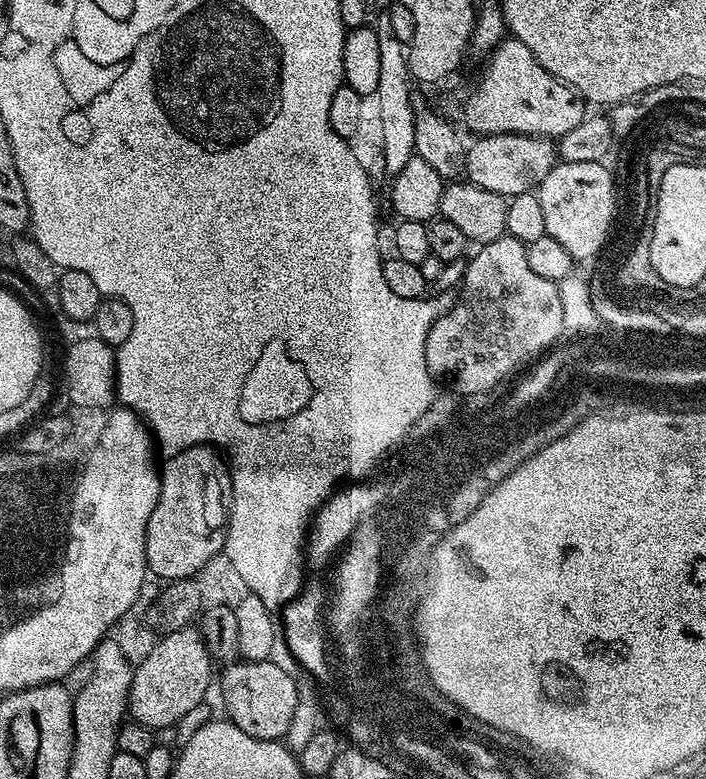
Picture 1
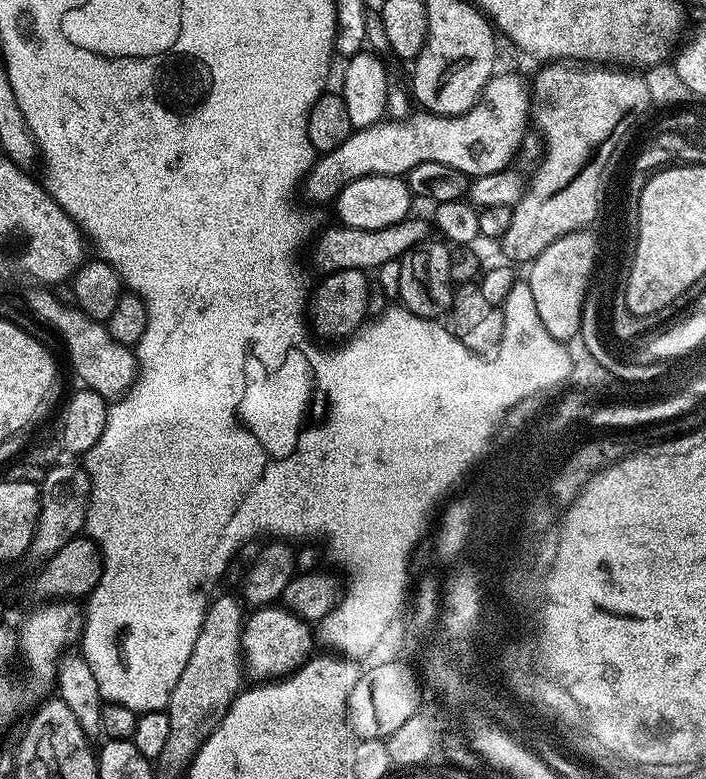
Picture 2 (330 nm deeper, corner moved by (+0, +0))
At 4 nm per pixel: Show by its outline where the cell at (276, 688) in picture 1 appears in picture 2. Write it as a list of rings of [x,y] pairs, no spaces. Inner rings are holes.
[[[260,606],[255,610],[247,613],[244,621],[244,628],[241,634],[241,646],[243,648],[243,663],[253,672],[254,675],[260,676],[256,678],[280,678],[285,674],[295,671],[313,655],[312,649],[312,632],[314,636],[314,628],[311,623],[304,620],[303,615],[296,616],[291,607],[288,606]]]

